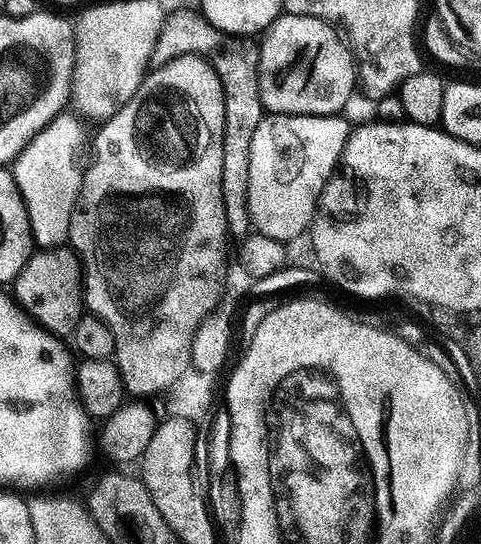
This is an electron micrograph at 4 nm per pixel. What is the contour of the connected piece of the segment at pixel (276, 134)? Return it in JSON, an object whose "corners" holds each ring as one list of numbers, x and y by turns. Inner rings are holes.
{"corners":[[266,113,251,136,251,160,247,172,247,204,252,229,289,244,292,238,308,231,317,212,317,202,329,177,337,173,343,148,349,139,351,122,341,114,271,114]]}

